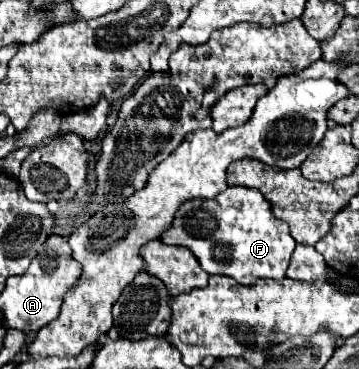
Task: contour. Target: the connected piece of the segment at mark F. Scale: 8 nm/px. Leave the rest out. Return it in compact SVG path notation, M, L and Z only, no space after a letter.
M229 187L215 199L185 201L175 213L171 227L165 229L159 235L159 239L165 245L179 245L191 249L191 253L197 257L197 261L209 275L225 275L241 285L251 285L257 279L275 279L275 281L285 279L289 257L295 249L295 239L289 235L287 225L271 213L269 201L257 189L241 189L241 187Z

